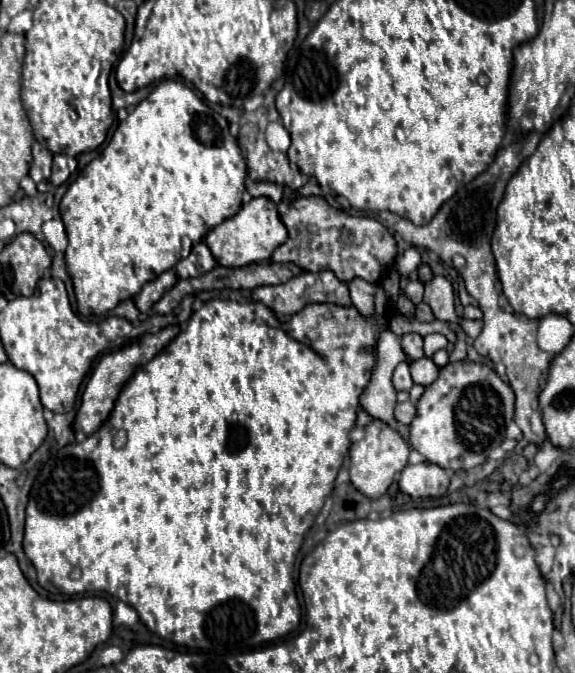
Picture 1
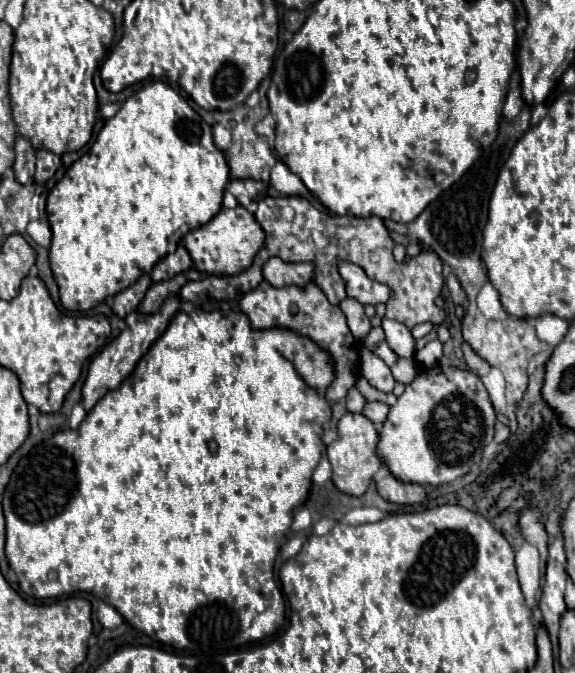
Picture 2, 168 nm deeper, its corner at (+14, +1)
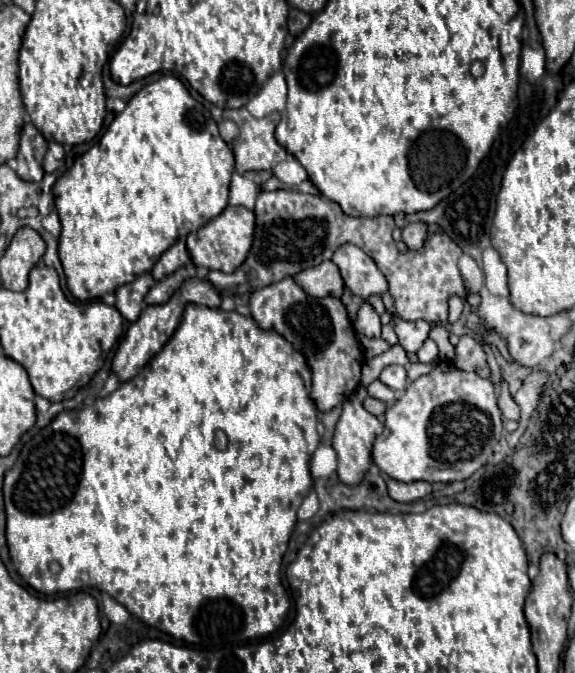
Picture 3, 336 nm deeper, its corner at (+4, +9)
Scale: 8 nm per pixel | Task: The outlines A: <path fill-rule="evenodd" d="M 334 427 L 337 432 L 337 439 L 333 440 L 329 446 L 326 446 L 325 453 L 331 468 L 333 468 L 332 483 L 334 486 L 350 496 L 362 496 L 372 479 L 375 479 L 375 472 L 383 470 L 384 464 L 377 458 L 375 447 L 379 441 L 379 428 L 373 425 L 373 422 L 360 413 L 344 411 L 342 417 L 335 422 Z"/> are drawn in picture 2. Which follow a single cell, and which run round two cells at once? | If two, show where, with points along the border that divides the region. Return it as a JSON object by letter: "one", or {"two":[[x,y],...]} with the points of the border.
{"A":"one"}

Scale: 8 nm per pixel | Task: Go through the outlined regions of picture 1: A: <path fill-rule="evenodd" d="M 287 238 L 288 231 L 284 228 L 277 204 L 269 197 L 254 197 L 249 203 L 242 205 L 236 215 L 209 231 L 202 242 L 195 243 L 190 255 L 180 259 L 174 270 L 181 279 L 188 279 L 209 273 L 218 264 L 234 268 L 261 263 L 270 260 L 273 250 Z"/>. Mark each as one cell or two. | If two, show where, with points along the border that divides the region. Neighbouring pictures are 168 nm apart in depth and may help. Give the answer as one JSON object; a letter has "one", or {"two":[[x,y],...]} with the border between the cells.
{"A":{"two":[[203,240],[210,252],[218,263]]}}

